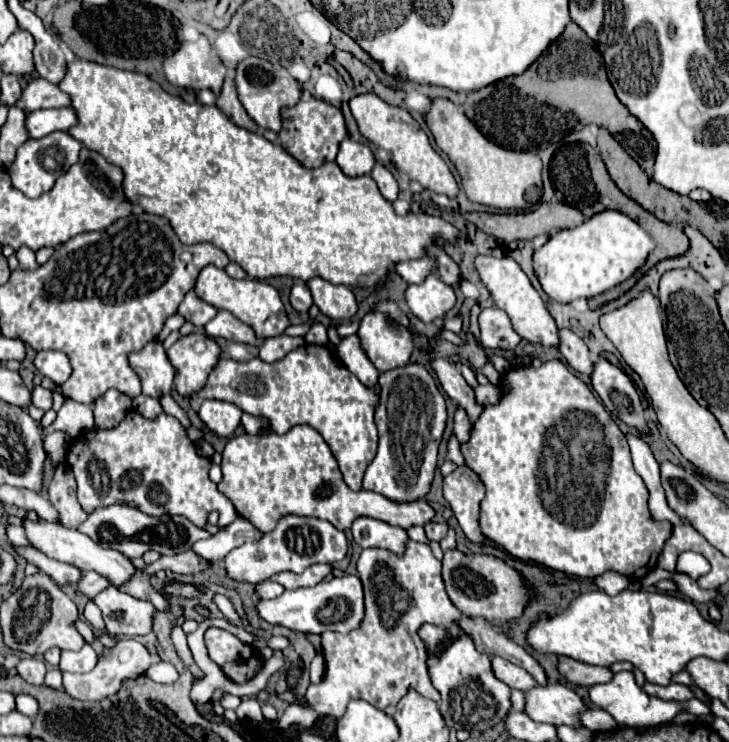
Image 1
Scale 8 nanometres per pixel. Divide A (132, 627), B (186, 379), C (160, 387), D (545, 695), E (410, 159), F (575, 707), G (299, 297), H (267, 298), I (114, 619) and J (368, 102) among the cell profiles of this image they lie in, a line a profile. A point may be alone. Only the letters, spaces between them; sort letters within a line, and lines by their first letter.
A I
B
C
D F
E J
G
H

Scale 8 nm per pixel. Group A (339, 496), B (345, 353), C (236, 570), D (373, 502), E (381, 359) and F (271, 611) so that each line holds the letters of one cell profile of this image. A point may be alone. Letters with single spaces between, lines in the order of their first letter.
A D
B
C
E
F

